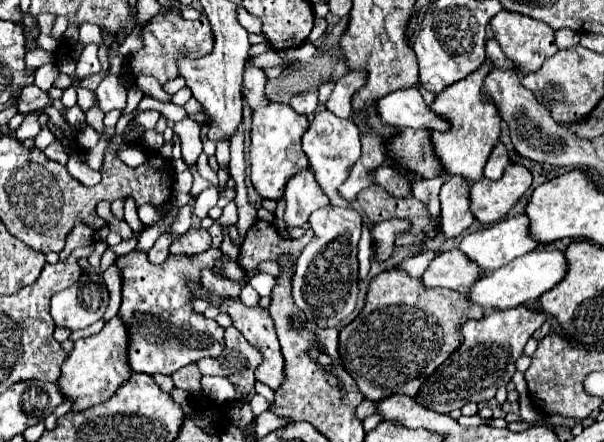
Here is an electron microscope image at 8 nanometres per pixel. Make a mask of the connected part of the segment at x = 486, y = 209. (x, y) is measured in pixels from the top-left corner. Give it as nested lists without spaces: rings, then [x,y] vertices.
[[[510,164],[500,180],[482,178],[470,186],[470,210],[480,224],[498,222],[528,190],[532,174],[520,166]]]

